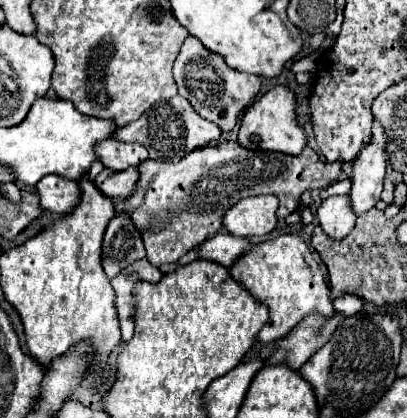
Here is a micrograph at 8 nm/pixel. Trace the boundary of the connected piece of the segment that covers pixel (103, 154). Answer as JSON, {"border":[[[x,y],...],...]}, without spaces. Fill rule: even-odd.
{"border":[[[116,138],[96,142],[94,152],[98,160],[112,170],[140,166],[144,160],[148,160],[148,150],[142,144],[126,144],[126,142],[118,142]]]}

